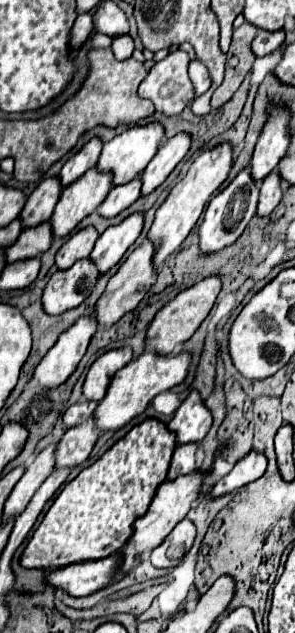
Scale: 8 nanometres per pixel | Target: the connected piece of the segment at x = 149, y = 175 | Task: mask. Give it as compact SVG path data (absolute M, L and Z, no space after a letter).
M179 132L179 136L165 140L165 144L159 148L159 152L153 156L153 160L141 174L143 178L141 194L153 192L171 174L171 170L185 158L189 148L191 148L189 132Z

